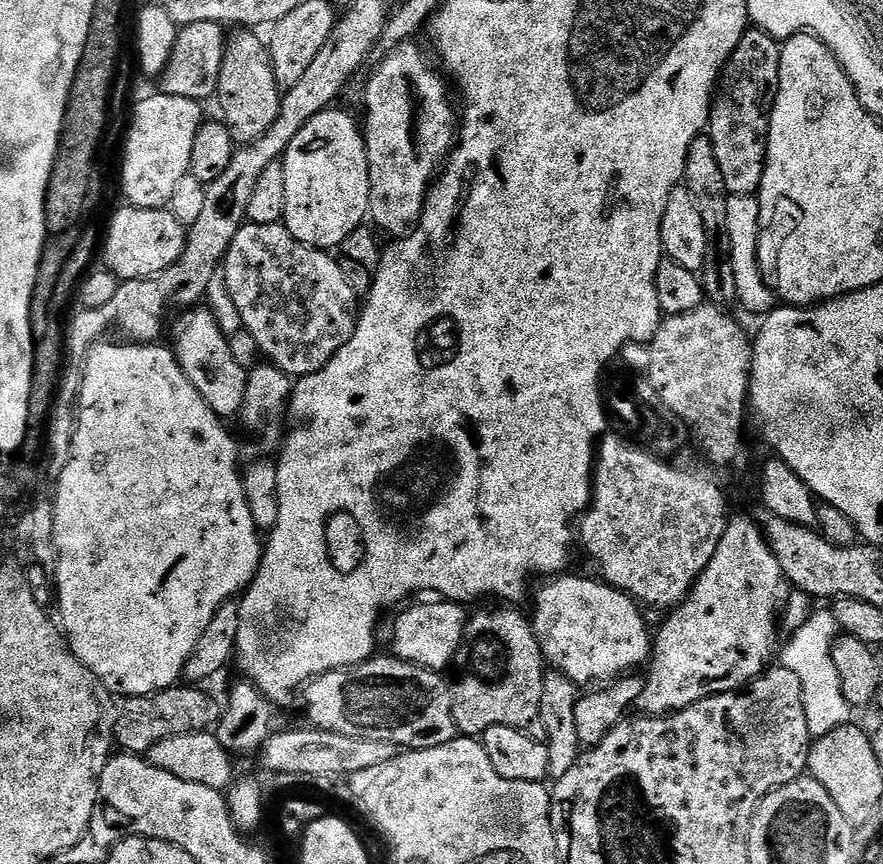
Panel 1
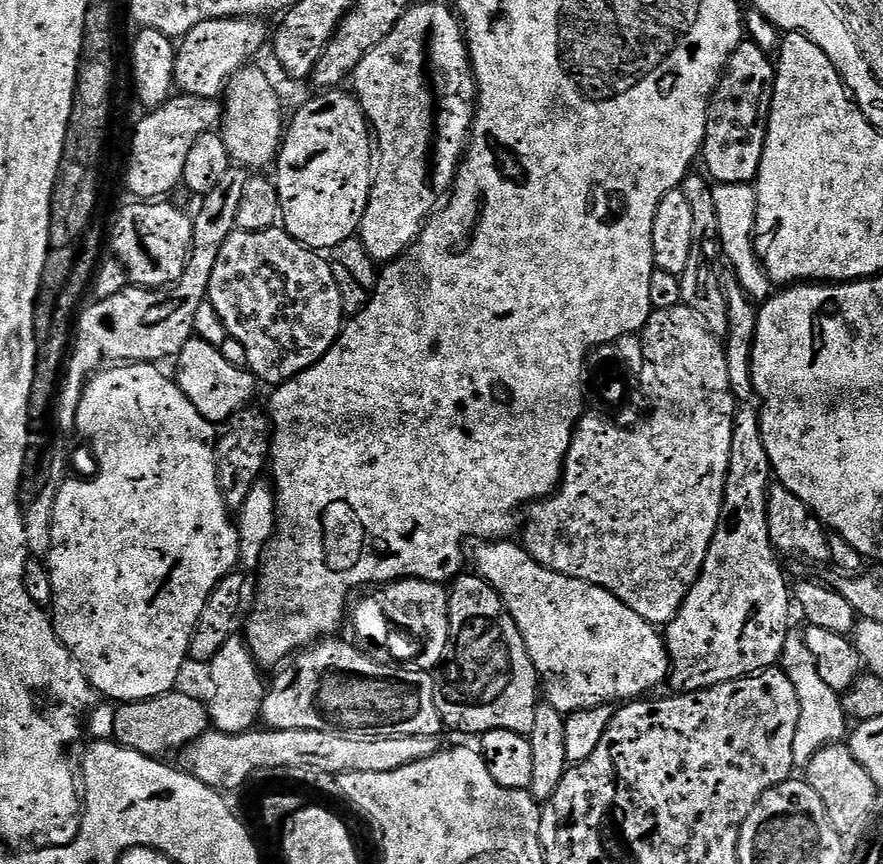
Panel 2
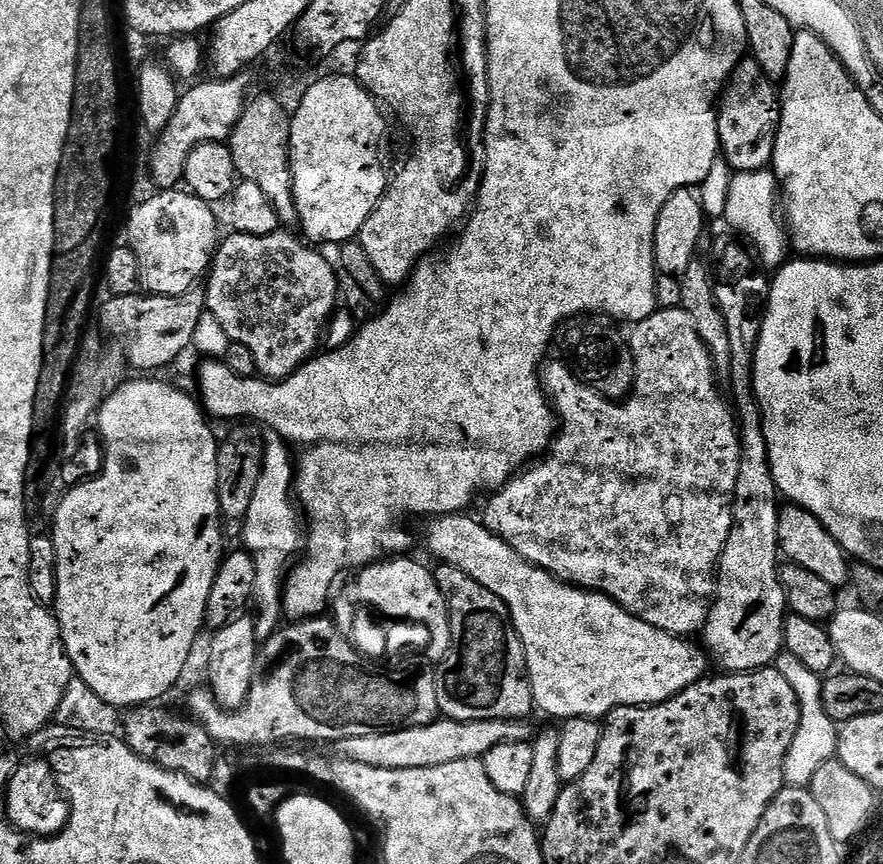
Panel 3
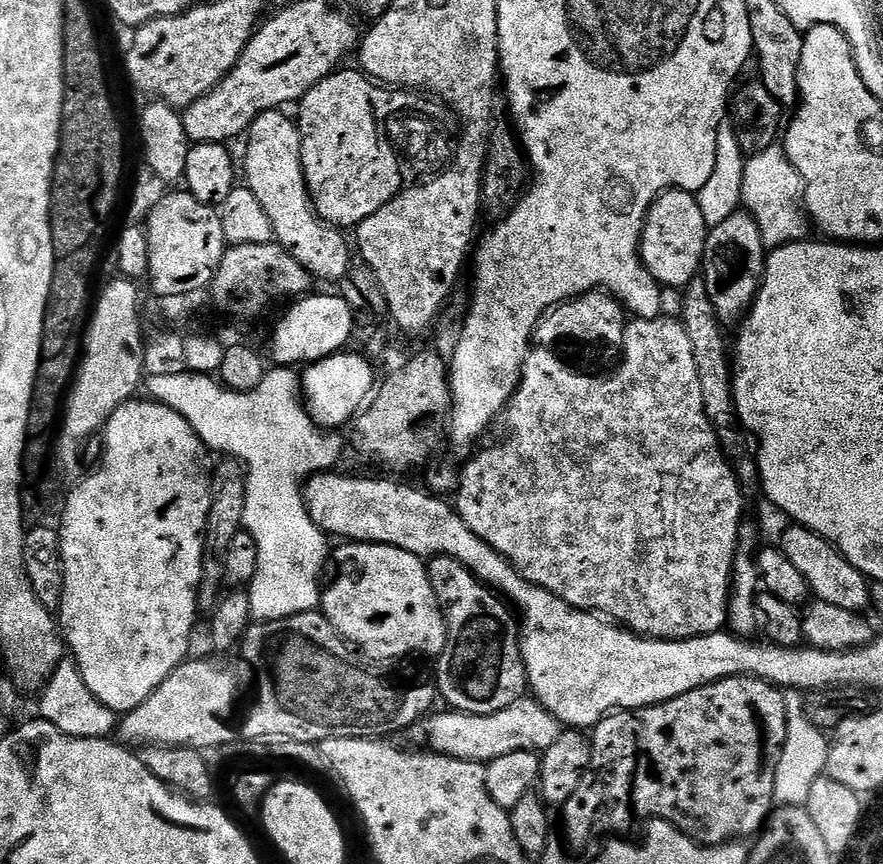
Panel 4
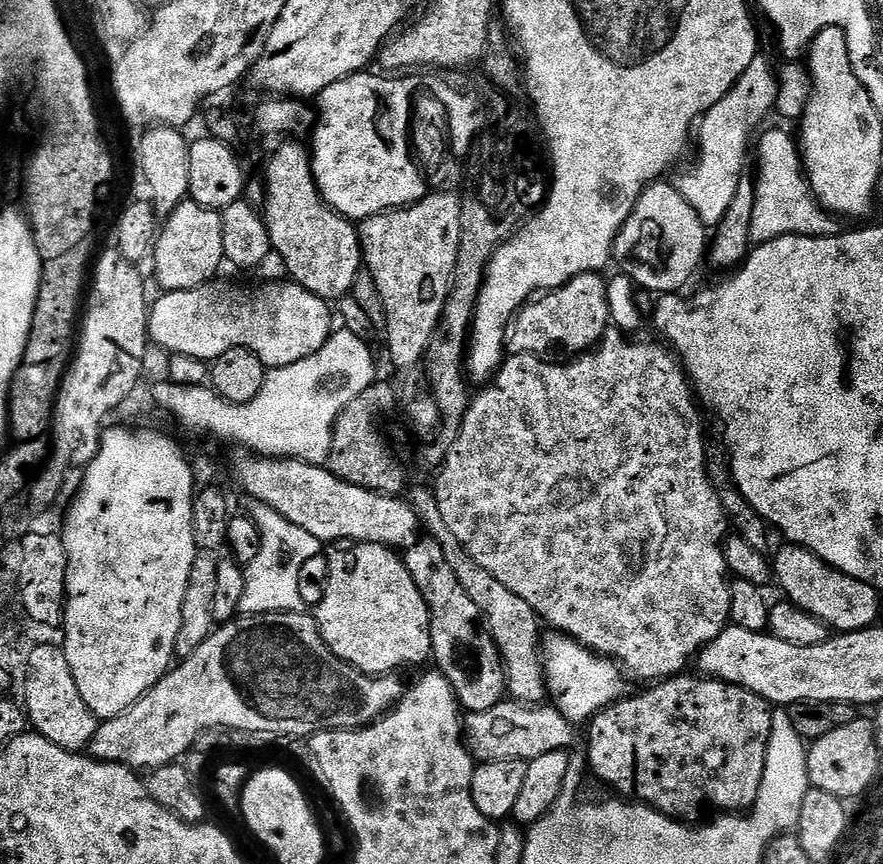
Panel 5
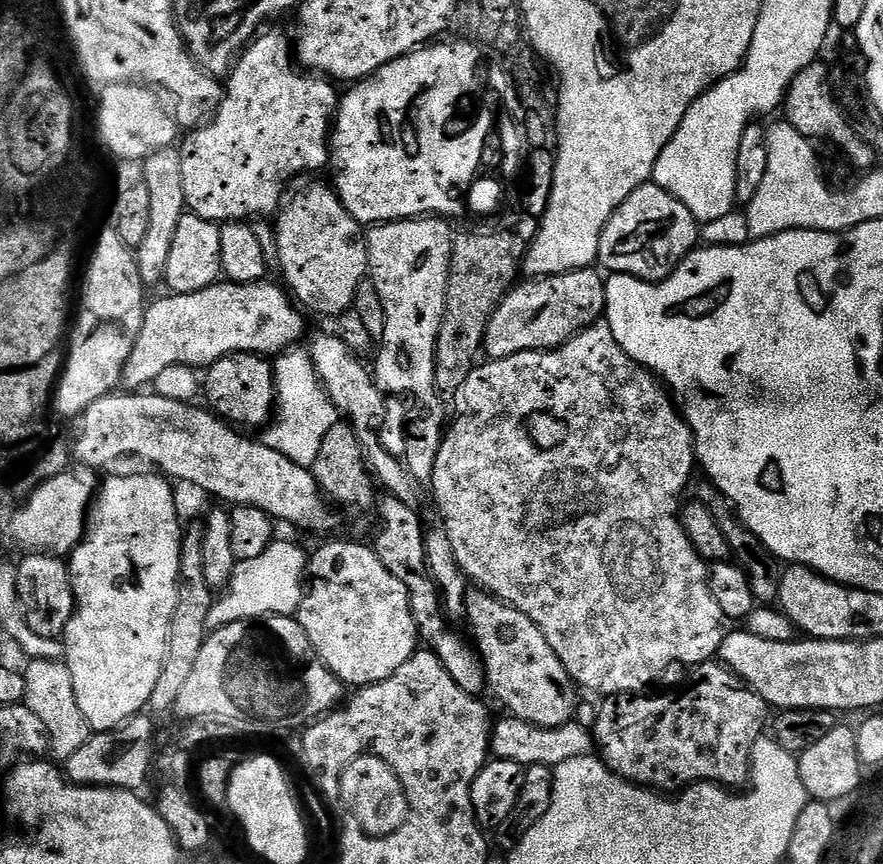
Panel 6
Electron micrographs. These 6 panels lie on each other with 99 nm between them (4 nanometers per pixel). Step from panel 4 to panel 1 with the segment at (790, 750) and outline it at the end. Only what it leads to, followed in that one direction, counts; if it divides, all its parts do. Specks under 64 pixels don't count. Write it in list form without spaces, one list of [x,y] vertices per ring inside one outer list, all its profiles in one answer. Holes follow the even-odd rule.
[[[803,594],[789,595],[786,600],[786,607],[782,612],[782,620],[789,624],[792,628],[800,628],[788,641],[784,644],[784,649],[779,649],[779,663],[786,670],[790,670],[790,674],[795,674],[798,682],[802,682],[802,702],[806,710],[806,726],[808,727],[809,737],[815,738],[830,734],[830,730],[838,730],[841,726],[849,723],[853,719],[854,709],[852,705],[846,702],[846,694],[842,694],[842,682],[838,678],[838,672],[834,670],[832,662],[832,644],[836,641],[838,629],[836,620],[832,617],[831,611],[816,612],[808,620],[808,603],[809,597]]]

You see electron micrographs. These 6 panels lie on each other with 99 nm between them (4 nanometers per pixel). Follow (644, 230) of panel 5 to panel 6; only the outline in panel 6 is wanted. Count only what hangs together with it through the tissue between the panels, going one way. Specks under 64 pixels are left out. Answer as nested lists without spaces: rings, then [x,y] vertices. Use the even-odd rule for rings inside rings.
[[[643,184],[638,186],[638,190],[634,190],[634,194],[630,194],[630,198],[626,198],[626,202],[622,202],[622,206],[618,206],[610,222],[606,222],[606,230],[602,230],[600,239],[599,267],[609,268],[607,271],[612,274],[621,272],[627,276],[637,276],[639,280],[665,280],[697,247],[696,239],[699,238],[700,231],[701,225],[694,214],[690,214],[690,210],[686,210],[686,206],[678,202],[678,198],[674,198],[657,184]]]

